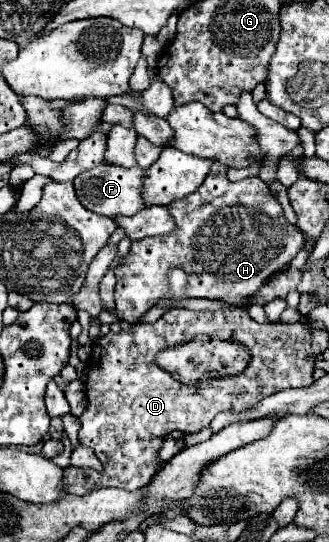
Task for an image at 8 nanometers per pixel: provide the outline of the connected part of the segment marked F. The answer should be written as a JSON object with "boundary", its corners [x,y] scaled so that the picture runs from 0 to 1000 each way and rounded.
{"boundary":[[[301,301],[295,308],[252,315],[246,323],[228,327],[228,352],[234,363],[246,371],[252,382],[264,382],[283,393],[319,397],[319,400],[356,400],[356,397],[410,397],[416,389],[429,389],[441,382],[435,371],[435,327],[441,315],[410,304],[398,312],[380,308],[356,308],[343,301]]]}

